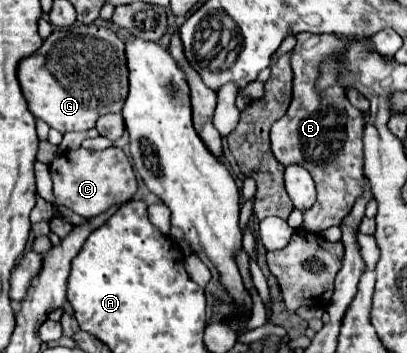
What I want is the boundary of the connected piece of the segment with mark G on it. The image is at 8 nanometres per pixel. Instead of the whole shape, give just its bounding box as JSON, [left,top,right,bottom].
[18,22,128,134]

